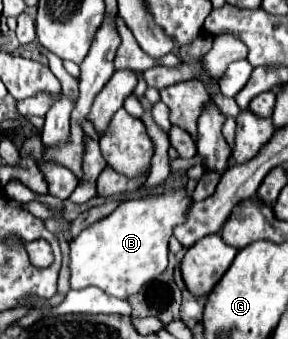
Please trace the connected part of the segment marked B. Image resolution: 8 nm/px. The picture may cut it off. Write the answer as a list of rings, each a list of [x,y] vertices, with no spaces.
[[[169,190],[161,196],[127,200],[119,204],[113,214],[85,228],[77,238],[71,240],[71,288],[79,290],[85,286],[97,286],[117,298],[137,294],[141,286],[155,280],[167,268],[167,244],[173,234],[173,226],[185,220],[185,210],[189,204],[191,200],[187,200],[185,190]]]

